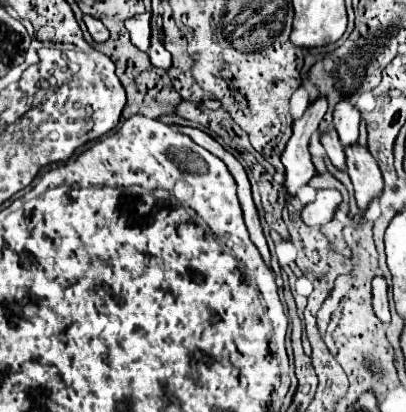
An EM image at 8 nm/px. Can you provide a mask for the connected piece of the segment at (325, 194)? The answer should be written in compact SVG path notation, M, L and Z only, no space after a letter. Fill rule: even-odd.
M319 190L315 202L311 202L303 208L301 218L307 226L319 228L333 220L333 214L339 208L339 204L341 204L339 190Z

